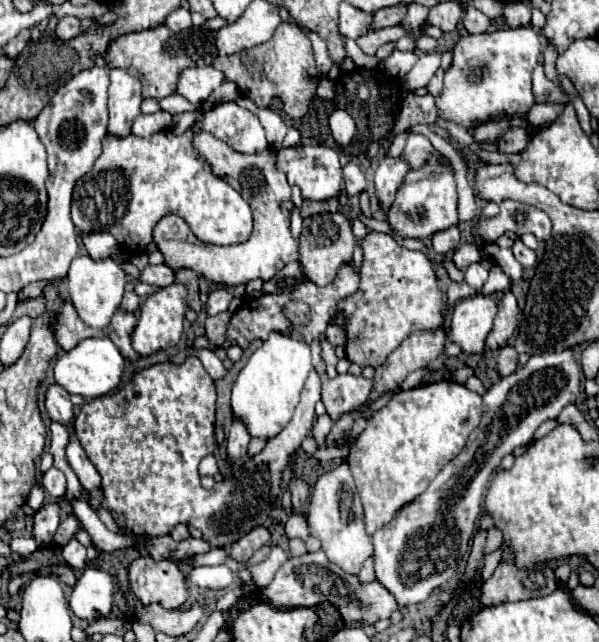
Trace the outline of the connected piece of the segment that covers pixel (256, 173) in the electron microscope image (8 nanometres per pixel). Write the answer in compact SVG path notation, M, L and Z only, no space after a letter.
M206 131L194 133L194 147L202 153L202 159L210 161L214 173L226 179L250 203L254 215L254 231L244 243L212 245L212 243L202 243L182 217L166 215L154 227L154 241L162 251L166 265L170 265L172 269L180 269L180 267L194 269L202 277L224 285L242 285L252 279L264 279L264 281L272 279L284 265L300 257L298 243L292 239L290 233L288 213L284 213L282 209L284 201L290 203L292 189L284 173L276 169L276 151L268 147L262 153L244 155L234 151L226 141Z

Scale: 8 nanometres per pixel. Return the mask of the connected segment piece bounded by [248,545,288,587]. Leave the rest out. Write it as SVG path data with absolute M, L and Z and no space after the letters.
M272 545L270 555L268 555L262 563L258 563L258 565L248 565L248 571L250 571L250 575L252 575L252 581L254 581L258 587L268 585L268 583L272 581L274 573L278 571L278 567L280 567L286 559L288 559L286 553L284 553L278 545Z

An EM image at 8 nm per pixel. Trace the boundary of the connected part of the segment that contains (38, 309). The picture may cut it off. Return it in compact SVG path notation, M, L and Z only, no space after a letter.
M40 295L40 297L36 297L36 299L30 299L28 303L18 303L18 307L16 307L14 315L12 315L12 321L18 319L18 317L22 317L22 315L32 317L32 321L34 321L36 317L42 317L44 313L48 313L48 309L46 309L44 295Z

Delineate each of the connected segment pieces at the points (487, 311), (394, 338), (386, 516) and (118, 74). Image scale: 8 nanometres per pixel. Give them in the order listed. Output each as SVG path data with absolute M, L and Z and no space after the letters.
M484 295L462 299L452 313L448 339L456 343L466 355L480 355L486 349L486 337L492 331L496 317L496 301Z
M368 233L362 239L362 279L360 289L338 303L350 315L346 327L346 357L360 367L380 367L406 335L442 325L442 291L434 265L422 251L400 247L390 235Z
M440 381L396 393L382 409L378 409L368 419L366 429L350 447L346 459L364 507L364 521L368 535L374 535L374 531L378 531L382 525L392 521L398 509L402 509L408 501L414 501L420 493L424 493L424 489L428 489L436 473L464 449L468 435L476 429L480 417L482 417L482 397L478 393L466 389L460 383Z
M110 69L110 123L108 133L126 137L130 133L132 119L140 115L142 103L142 81L140 77L130 75L126 69Z

